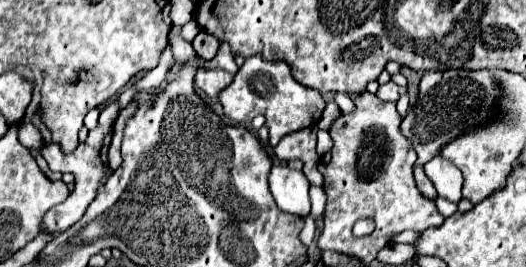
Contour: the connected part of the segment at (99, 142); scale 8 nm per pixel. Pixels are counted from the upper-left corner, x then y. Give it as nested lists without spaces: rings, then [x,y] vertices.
[[[110,101],[100,113],[98,127],[88,133],[88,139],[84,143],[80,143],[72,155],[62,155],[60,147],[56,147],[56,145],[44,145],[42,147],[42,155],[48,161],[52,171],[70,171],[76,177],[76,185],[72,189],[72,195],[64,203],[52,207],[52,211],[48,211],[48,217],[44,217],[44,231],[46,229],[48,231],[66,231],[68,227],[72,227],[74,223],[78,223],[82,219],[82,215],[86,213],[90,203],[96,199],[98,183],[102,183],[102,179],[108,175],[108,147],[112,141],[114,121],[116,121],[118,113],[120,113],[120,103]]]

